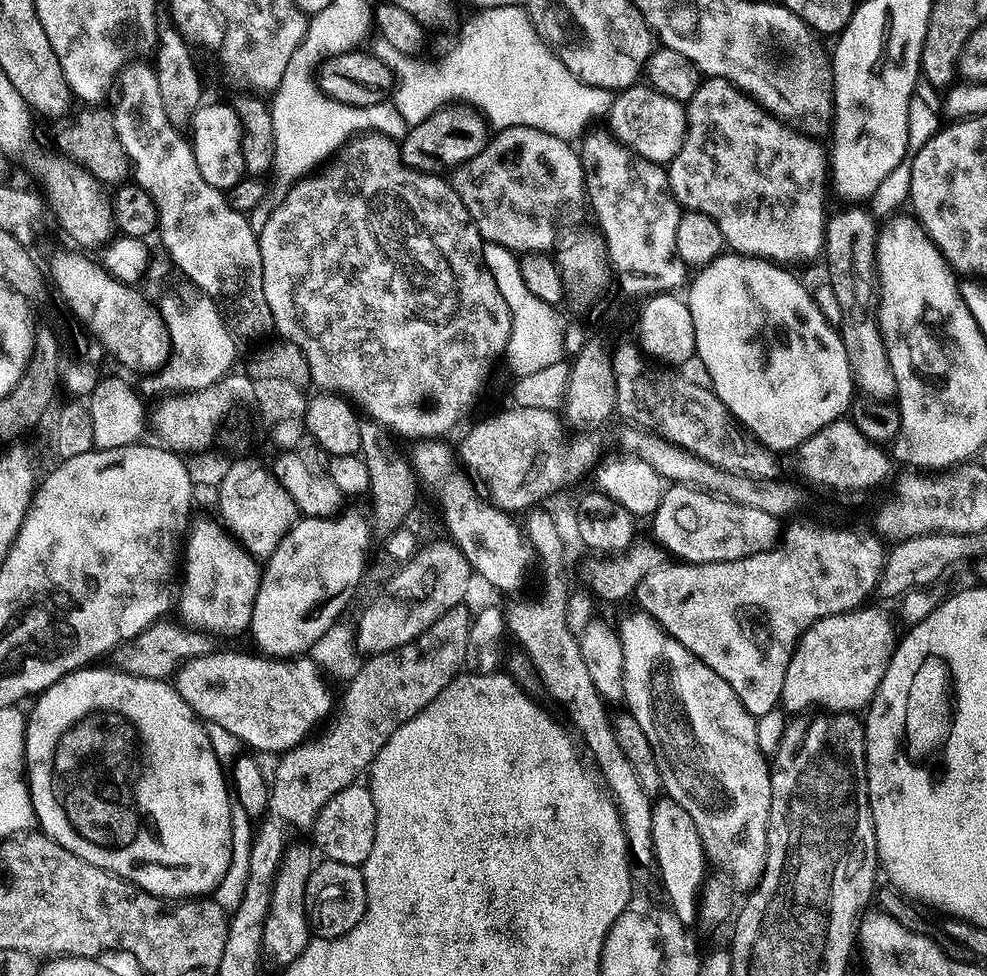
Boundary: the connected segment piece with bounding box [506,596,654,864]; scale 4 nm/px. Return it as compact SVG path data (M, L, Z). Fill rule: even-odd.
M540 596L537 600L524 600L521 604L512 604L506 608L506 628L522 649L539 676L558 702L568 706L570 718L580 732L587 748L594 756L594 760L604 778L605 787L610 788L620 820L623 822L624 835L628 840L631 857L646 864L653 861L653 799L651 793L643 790L638 782L638 776L631 769L626 754L618 747L617 739L611 724L611 717L606 714L603 697L591 680L586 665L582 662L580 641L577 633L570 631L564 617L562 600L556 596Z

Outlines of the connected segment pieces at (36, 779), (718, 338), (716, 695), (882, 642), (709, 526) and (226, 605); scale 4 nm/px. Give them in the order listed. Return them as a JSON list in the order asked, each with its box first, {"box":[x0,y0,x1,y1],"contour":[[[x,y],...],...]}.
[{"box":[25,666,233,902],"contour":[[[85,666],[76,672],[71,672],[54,682],[35,697],[32,712],[27,713],[27,728],[25,730],[25,762],[27,764],[27,779],[29,792],[32,794],[33,806],[37,814],[39,831],[62,845],[70,854],[98,866],[102,870],[112,872],[129,884],[172,902],[180,902],[185,898],[204,898],[216,891],[227,867],[230,866],[232,854],[231,814],[233,797],[228,797],[230,784],[224,781],[221,761],[214,758],[214,747],[210,738],[205,735],[203,727],[196,728],[198,717],[193,708],[183,703],[175,695],[171,687],[163,680],[151,680],[141,676],[131,676],[117,670],[115,667],[96,668],[100,666]]]},{"box":[686,254,854,453],"contour":[[[721,254],[715,256],[709,264],[703,265],[696,277],[691,277],[687,285],[688,296],[686,303],[690,310],[690,318],[694,318],[694,338],[696,339],[696,355],[705,362],[710,378],[711,389],[723,404],[728,407],[730,414],[736,419],[741,428],[747,430],[759,443],[763,444],[771,453],[788,452],[799,449],[822,426],[830,426],[830,422],[841,419],[851,409],[854,399],[854,385],[850,362],[846,358],[846,346],[842,342],[839,331],[835,327],[824,332],[824,312],[816,305],[816,300],[810,293],[804,292],[800,284],[787,272],[787,267],[779,263],[763,259],[759,256],[741,256],[739,254]]]},{"box":[618,611,771,889],"contour":[[[635,611],[626,613],[621,618],[620,624],[618,623],[620,641],[622,642],[622,666],[624,667],[623,703],[628,703],[625,704],[627,711],[632,713],[633,718],[638,722],[638,726],[642,726],[642,734],[646,734],[646,738],[650,742],[656,765],[660,771],[660,782],[666,796],[682,806],[683,810],[686,810],[687,814],[690,814],[690,818],[693,819],[698,838],[704,848],[707,863],[711,867],[713,864],[716,867],[714,869],[728,877],[734,889],[749,889],[754,881],[758,882],[764,875],[762,852],[760,850],[764,850],[770,844],[770,838],[768,838],[768,831],[770,831],[768,819],[770,818],[771,808],[770,760],[759,749],[758,730],[756,729],[757,717],[751,716],[746,710],[746,706],[742,706],[738,694],[734,694],[732,687],[721,676],[714,674],[714,670],[710,670],[710,666],[706,666],[706,662],[702,662],[694,654],[690,654],[690,650],[686,650],[686,646],[682,646],[682,642],[678,642],[669,632],[665,632],[664,627],[649,612]]]},{"box":[780,606,898,714],"contour":[[[861,606],[850,612],[834,614],[822,618],[804,631],[800,641],[796,643],[794,654],[786,666],[786,674],[782,682],[780,704],[788,714],[800,714],[814,706],[822,706],[824,710],[833,712],[859,713],[872,703],[872,695],[878,690],[882,678],[886,674],[886,666],[894,654],[898,643],[898,631],[892,620],[880,608]]]},{"box":[650,483,782,564],"contour":[[[678,483],[665,487],[662,502],[650,523],[661,546],[685,564],[726,562],[769,552],[777,547],[782,536],[781,521],[766,514],[766,510],[754,510],[754,506],[742,506],[733,500]]]},{"box":[178,519,262,638],"contour":[[[193,519],[186,533],[186,543],[182,548],[182,576],[184,572],[184,581],[181,584],[179,581],[178,584],[178,608],[180,604],[181,616],[179,619],[187,627],[197,632],[203,632],[212,638],[217,638],[216,636],[240,636],[243,632],[245,635],[252,627],[254,598],[260,589],[262,568],[257,557],[249,552],[219,519],[216,520]]]}]

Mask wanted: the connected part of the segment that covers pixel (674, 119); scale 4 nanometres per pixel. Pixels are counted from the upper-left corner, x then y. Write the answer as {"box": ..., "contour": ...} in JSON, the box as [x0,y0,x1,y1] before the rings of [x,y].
{"box":[606,86,688,165],"contour":[[[633,86],[623,89],[613,99],[612,109],[606,117],[607,127],[621,144],[637,152],[642,158],[655,164],[667,165],[682,150],[684,135],[688,129],[688,114],[679,100],[662,94],[651,86]]]}

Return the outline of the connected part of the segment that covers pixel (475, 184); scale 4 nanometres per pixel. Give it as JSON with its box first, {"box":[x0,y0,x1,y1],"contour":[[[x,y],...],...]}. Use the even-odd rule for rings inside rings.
{"box":[450,126,585,254],"contour":[[[514,126],[513,128],[501,128],[489,139],[488,145],[479,152],[474,158],[470,158],[464,164],[459,165],[455,169],[456,172],[450,176],[452,188],[458,194],[458,198],[462,198],[462,202],[466,206],[468,216],[472,219],[472,224],[480,231],[481,236],[489,244],[497,244],[498,246],[506,246],[511,248],[517,254],[525,252],[548,252],[551,249],[552,239],[556,236],[556,230],[552,226],[552,215],[559,210],[563,204],[568,204],[571,200],[576,200],[585,195],[584,190],[584,167],[580,165],[579,151],[569,141],[558,138],[554,134],[546,134],[542,130],[534,130],[530,126]]]}

